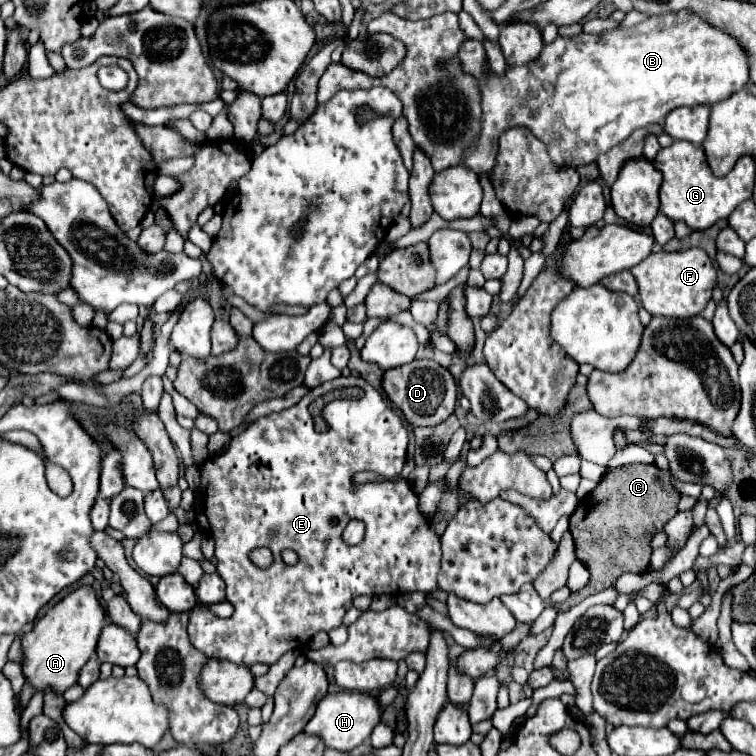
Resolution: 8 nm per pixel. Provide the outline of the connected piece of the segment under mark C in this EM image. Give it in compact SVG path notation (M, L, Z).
M629 464L617 470L607 470L597 490L585 496L569 518L569 532L575 540L576 557L589 568L591 580L565 604L559 604L557 610L563 612L569 604L577 604L587 596L609 588L623 572L645 572L651 554L651 536L677 514L679 498L681 496L673 488L669 472L657 466Z

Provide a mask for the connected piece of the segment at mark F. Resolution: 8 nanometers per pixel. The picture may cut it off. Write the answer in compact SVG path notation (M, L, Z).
M691 248L685 252L649 254L631 272L639 284L639 296L643 308L651 316L671 316L671 318L699 316L705 310L717 286L717 270L711 258L701 248Z

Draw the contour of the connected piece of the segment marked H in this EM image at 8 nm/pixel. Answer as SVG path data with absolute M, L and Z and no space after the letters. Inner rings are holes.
M337 692L337 694L327 694L319 702L315 716L305 726L305 732L321 734L325 740L325 746L347 752L363 744L379 722L381 722L381 704L375 696L365 692Z

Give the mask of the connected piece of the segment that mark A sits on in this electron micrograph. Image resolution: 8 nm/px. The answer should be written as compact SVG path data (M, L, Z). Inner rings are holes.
M79 586L63 596L55 606L51 606L45 616L37 620L31 632L23 634L21 644L25 650L23 676L37 688L53 686L59 694L65 688L77 684L77 670L95 654L99 634L103 630L105 610L97 600L93 586Z

